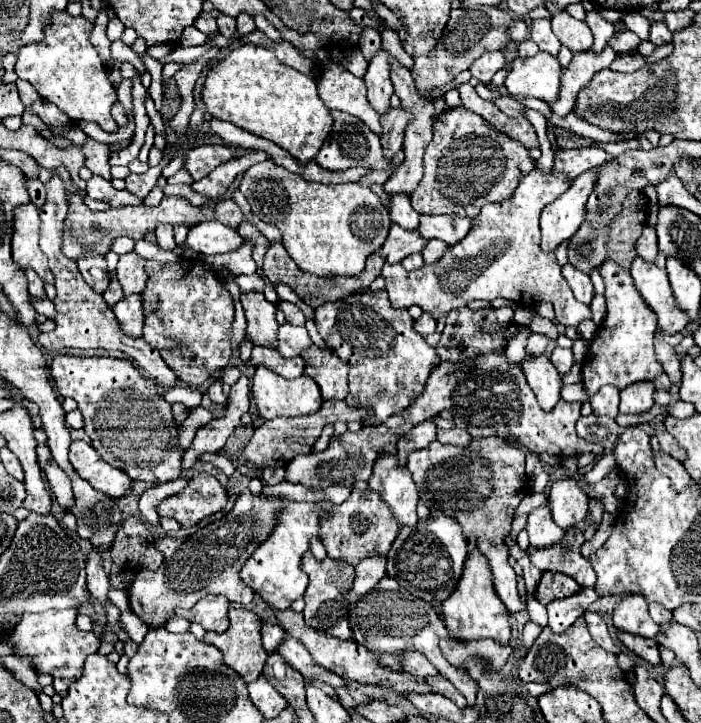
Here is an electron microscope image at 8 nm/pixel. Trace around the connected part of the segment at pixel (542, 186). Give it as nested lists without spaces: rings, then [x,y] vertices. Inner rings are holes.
[[[533,169],[519,179],[517,189],[507,201],[485,205],[473,219],[473,227],[465,239],[451,245],[437,263],[423,265],[415,271],[405,271],[399,263],[385,263],[381,277],[385,279],[385,289],[389,293],[391,305],[395,309],[409,309],[411,305],[419,305],[437,321],[441,315],[465,307],[473,299],[491,301],[503,297],[525,307],[537,305],[539,301],[549,301],[555,307],[557,323],[565,327],[577,327],[583,319],[591,319],[591,309],[579,303],[569,291],[555,255],[543,255],[539,247],[541,211],[559,195],[563,195],[569,185],[571,179],[565,173],[543,173]]]

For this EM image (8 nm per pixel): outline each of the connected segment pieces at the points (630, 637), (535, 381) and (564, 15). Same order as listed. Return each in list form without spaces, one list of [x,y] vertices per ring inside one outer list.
[[[617,631],[617,637],[619,637],[619,641],[629,651],[633,651],[637,657],[645,659],[647,663],[653,663],[653,665],[659,665],[661,663],[661,657],[659,657],[659,649],[657,649],[657,641],[655,639],[645,639],[645,637],[627,633],[627,631]]]
[[[545,355],[527,357],[521,363],[521,369],[527,377],[527,383],[535,391],[541,409],[551,411],[557,405],[557,401],[561,399],[559,393],[561,393],[563,383],[561,383],[559,371],[553,367],[549,357],[545,357]]]
[[[567,11],[553,15],[553,31],[559,37],[561,45],[569,47],[573,53],[587,51],[593,45],[593,33],[585,21],[577,21]]]

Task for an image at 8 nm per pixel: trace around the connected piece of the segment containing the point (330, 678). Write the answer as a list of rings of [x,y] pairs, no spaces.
[[[285,635],[285,637],[283,637],[283,641],[281,641],[279,647],[277,647],[277,653],[279,653],[293,669],[297,669],[303,677],[307,677],[309,681],[315,681],[315,679],[317,679],[317,681],[321,681],[321,683],[329,683],[331,687],[347,685],[339,675],[335,675],[335,673],[327,671],[325,667],[317,665],[317,663],[309,657],[307,649],[305,649],[295,637],[291,637],[291,635]]]

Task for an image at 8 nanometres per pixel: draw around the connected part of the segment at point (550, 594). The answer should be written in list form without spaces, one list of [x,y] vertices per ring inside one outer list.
[[[545,571],[541,575],[541,581],[535,589],[535,599],[543,605],[561,599],[561,597],[569,597],[573,593],[577,593],[581,587],[575,583],[575,579],[571,579],[569,575],[561,575],[561,573],[551,573]]]

